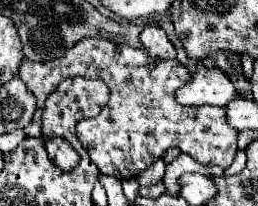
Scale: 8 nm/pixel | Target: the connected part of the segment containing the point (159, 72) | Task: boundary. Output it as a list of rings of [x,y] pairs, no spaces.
[[[81,39],[75,47],[71,47],[61,59],[55,61],[23,61],[19,77],[27,85],[27,89],[37,97],[37,111],[33,115],[33,121],[23,129],[29,137],[41,137],[41,115],[43,115],[43,105],[47,101],[47,95],[51,95],[63,79],[75,77],[75,75],[87,75],[87,79],[101,79],[107,83],[111,97],[109,103],[103,107],[103,111],[93,117],[93,119],[81,119],[77,123],[77,137],[83,143],[83,149],[89,153],[91,161],[99,167],[101,175],[111,175],[117,179],[131,179],[145,167],[149,167],[153,161],[157,161],[169,147],[179,147],[183,153],[191,155],[195,161],[203,165],[219,165],[219,167],[229,167],[235,159],[237,153],[237,137],[239,131],[231,129],[227,125],[227,111],[221,107],[211,107],[211,105],[179,105],[175,101],[175,89],[187,85],[191,81],[191,71],[181,65],[177,59],[167,59],[167,61],[153,61],[153,57],[147,57],[143,49],[135,49],[129,45],[119,45],[109,39]]]

